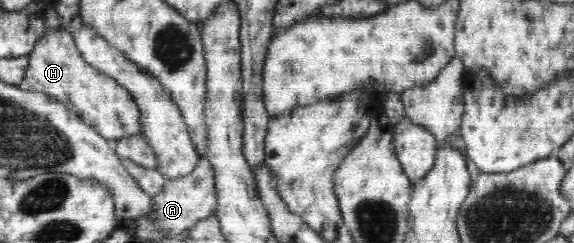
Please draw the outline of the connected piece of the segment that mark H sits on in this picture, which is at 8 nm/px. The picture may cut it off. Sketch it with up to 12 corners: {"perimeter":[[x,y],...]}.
{"perimeter":[[46,31],[25,88],[108,139],[140,133],[126,88],[84,62],[74,36]]}

